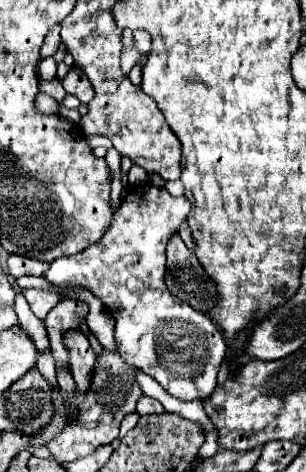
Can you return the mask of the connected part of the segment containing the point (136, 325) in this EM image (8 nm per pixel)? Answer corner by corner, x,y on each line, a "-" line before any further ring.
137,185
123,199
101,241
75,257
55,259
43,277
51,285
75,283
87,287
103,301
117,323
115,341
123,361
157,379
169,395
181,401
203,401
217,385
227,343
209,317
181,303
165,285
165,245
187,219
189,209
185,197
173,197
165,187

